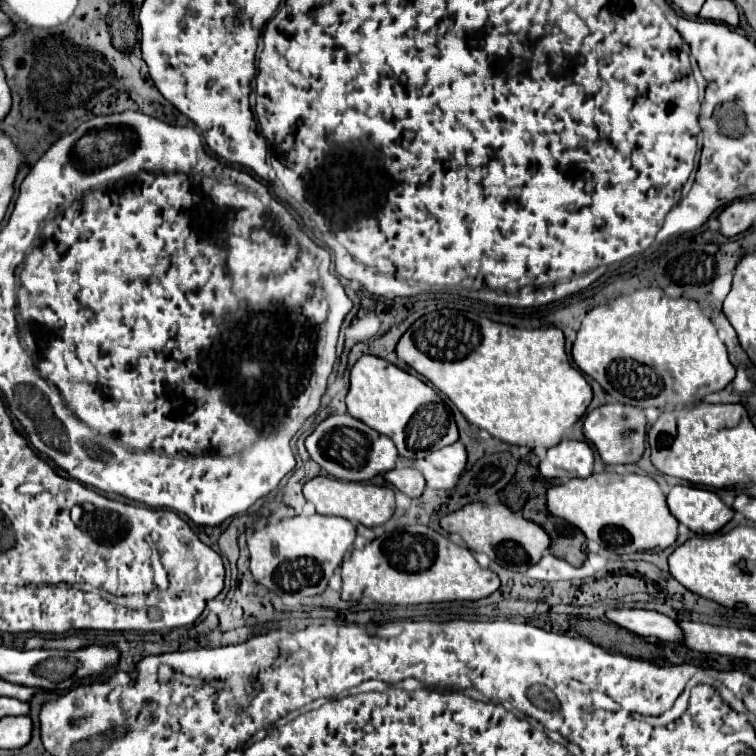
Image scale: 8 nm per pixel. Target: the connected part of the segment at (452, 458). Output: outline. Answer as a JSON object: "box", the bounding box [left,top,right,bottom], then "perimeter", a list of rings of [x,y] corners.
{"box":[403,442,467,490],"perimeter":[[[455,442],[451,446],[431,452],[423,460],[415,460],[415,462],[403,460],[403,464],[409,464],[409,466],[415,466],[417,470],[421,470],[427,480],[427,488],[451,490],[459,484],[459,478],[465,470],[467,452],[461,442]]]}

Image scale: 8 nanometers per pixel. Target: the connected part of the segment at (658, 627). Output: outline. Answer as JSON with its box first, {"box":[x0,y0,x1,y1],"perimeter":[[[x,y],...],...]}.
{"box":[605,608,681,642],"perimeter":[[[621,608],[621,610],[609,610],[605,616],[619,624],[621,628],[627,628],[629,632],[635,632],[639,636],[655,636],[661,640],[673,640],[677,642],[681,632],[675,624],[675,620],[651,612],[651,610],[639,610],[639,608]]]}

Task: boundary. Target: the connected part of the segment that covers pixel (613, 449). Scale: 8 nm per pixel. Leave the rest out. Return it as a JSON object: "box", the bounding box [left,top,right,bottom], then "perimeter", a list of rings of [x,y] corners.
{"box":[583,404,645,464],"perimeter":[[[605,404],[585,416],[583,434],[597,448],[605,464],[633,464],[641,458],[645,450],[645,414],[641,408],[635,408],[635,406]]]}

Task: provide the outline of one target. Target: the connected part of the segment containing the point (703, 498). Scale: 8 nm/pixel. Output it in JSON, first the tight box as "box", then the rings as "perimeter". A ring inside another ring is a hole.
{"box":[667,486,735,534],"perimeter":[[[673,486],[667,504],[671,514],[695,534],[715,534],[735,514],[715,492],[691,486]]]}

